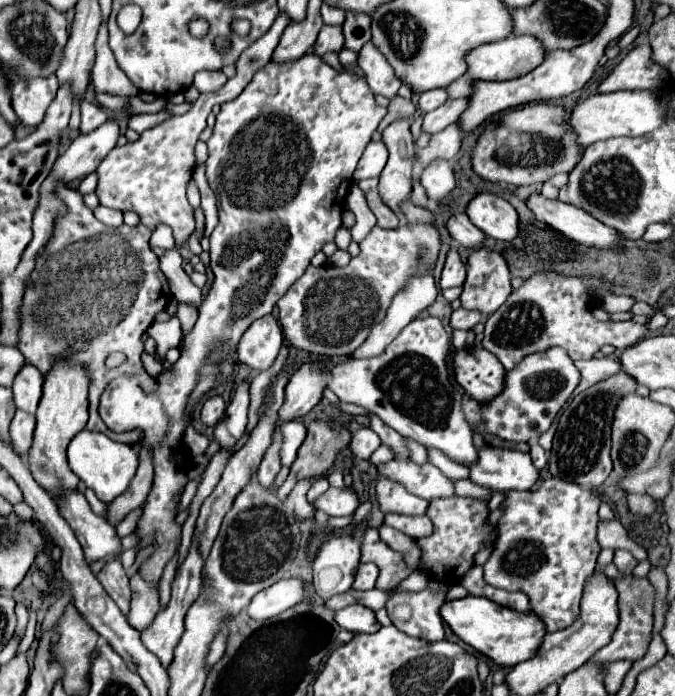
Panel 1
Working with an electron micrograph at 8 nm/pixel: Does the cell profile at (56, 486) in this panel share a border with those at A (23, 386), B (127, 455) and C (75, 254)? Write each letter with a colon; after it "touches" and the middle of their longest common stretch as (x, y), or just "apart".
A: touches (41, 395)
B: touches (67, 458)
C: touches (88, 383)

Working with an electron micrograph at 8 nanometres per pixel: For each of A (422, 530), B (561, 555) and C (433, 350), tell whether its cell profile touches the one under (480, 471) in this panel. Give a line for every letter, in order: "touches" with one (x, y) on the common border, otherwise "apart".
A: apart
B: touches (516, 489)
C: touches (476, 461)

